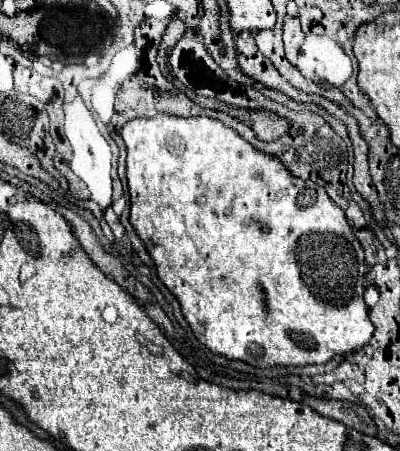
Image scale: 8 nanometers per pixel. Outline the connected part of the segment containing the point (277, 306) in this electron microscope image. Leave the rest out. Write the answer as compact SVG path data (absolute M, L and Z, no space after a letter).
M159 113L151 119L131 119L123 125L121 137L127 145L127 183L131 195L129 221L135 227L141 241L145 243L153 263L157 265L159 279L179 299L181 311L201 343L205 343L211 351L225 355L227 359L241 359L253 367L273 367L273 365L303 367L327 363L335 355L345 355L347 351L363 347L365 343L371 341L375 325L369 319L369 307L363 301L365 293L363 277L367 273L365 249L355 237L351 225L347 223L343 209L335 201L331 201L331 197L323 187L301 185L299 179L287 167L283 167L283 163L275 155L255 149L231 127L211 117L173 117L167 113Z

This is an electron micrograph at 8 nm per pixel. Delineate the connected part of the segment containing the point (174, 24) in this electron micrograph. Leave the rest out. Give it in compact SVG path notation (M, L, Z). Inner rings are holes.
M173 17L169 27L167 27L167 31L165 31L165 35L163 35L163 41L161 41L161 47L159 47L159 55L157 55L157 63L159 63L161 71L163 71L163 75L173 79L173 81L175 81L175 77L171 75L171 69L169 69L169 53L175 47L175 43L179 43L179 39L183 37L185 31L187 31L185 23L179 17Z

